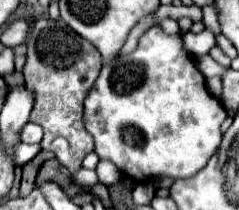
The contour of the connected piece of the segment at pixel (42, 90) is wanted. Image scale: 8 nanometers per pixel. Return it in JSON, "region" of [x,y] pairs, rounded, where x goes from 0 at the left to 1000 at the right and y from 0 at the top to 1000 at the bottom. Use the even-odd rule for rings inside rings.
{"region":[[[159,86],[126,190],[117,190],[117,267],[100,314],[100,400],[151,448],[142,514],[126,543],[126,581],[176,600],[176,714],[209,714],[218,676],[259,648],[285,667],[293,714],[243,762],[310,829],[343,800],[343,762],[360,733],[393,724],[393,667],[351,610],[351,467],[393,410],[427,324],[427,276],[402,229],[326,171],[301,133],[285,133],[259,95]]]}

